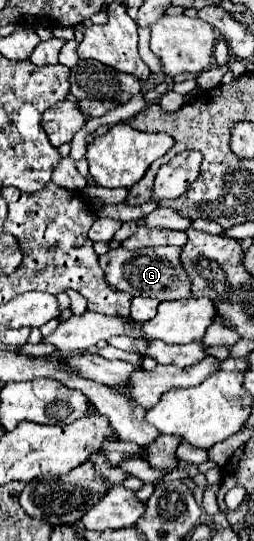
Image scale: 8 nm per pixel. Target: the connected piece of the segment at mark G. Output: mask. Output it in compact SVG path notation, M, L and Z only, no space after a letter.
M123 247L109 249L107 253L99 255L99 265L107 277L107 281L133 297L153 297L159 301L173 301L173 299L187 299L191 297L191 283L187 279L185 269L179 261L181 247L155 247L155 249L135 249L127 251Z

